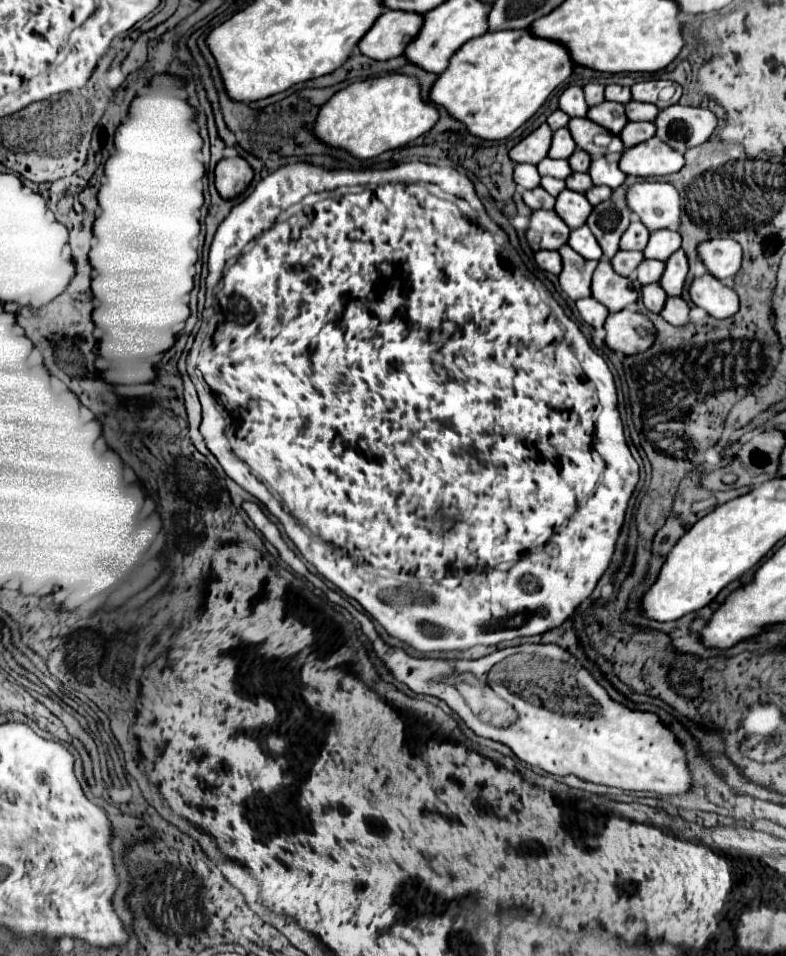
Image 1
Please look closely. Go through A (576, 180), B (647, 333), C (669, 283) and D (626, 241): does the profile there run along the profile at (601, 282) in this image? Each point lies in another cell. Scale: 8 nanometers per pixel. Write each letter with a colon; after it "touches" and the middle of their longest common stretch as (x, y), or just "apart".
A: apart
B: touches (620, 309)
C: apart
D: apart

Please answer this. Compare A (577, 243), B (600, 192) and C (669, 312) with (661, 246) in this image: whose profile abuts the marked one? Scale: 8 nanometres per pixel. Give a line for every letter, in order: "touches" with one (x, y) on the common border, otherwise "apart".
A: apart
B: apart
C: apart

